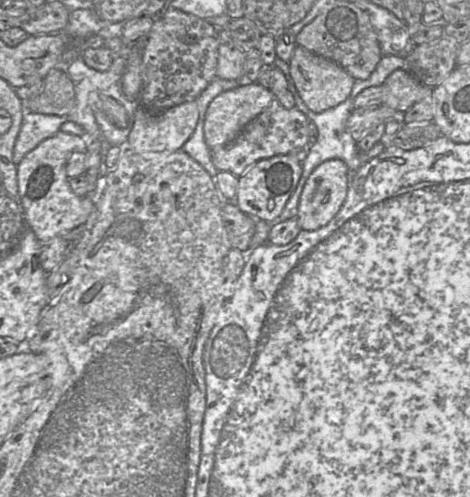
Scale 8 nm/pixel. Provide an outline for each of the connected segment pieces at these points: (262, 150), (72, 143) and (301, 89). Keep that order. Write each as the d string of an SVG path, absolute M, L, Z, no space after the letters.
M275 98L233 141L210 149L212 163L218 171L227 171L237 177L243 175L256 162L273 156L290 155L302 163L311 147L309 121L311 120L296 106L288 110Z
M59 131L27 153L17 165L19 204L23 218L27 229L32 230L41 243L71 233L84 225L93 211L91 198L76 195L66 174L66 164L71 154L85 152L86 147L82 137Z
M297 46L288 62L289 73L302 101L309 110L321 113L344 102L351 94L355 79L337 63Z

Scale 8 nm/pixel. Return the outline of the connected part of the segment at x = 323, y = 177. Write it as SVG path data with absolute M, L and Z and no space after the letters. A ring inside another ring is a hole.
M330 159L312 171L299 199L296 219L301 230L317 230L328 224L338 213L347 196L348 170L348 166L343 160Z

